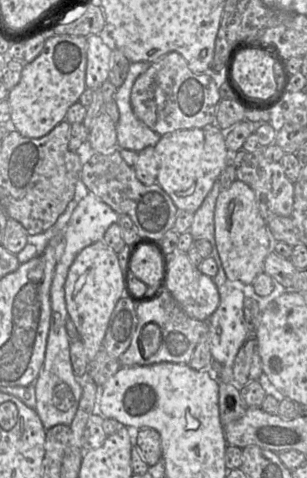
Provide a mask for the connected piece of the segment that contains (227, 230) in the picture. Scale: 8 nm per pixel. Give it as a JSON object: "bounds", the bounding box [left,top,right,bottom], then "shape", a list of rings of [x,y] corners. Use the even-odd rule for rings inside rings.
{"bounds":[214,180,276,284],"shape":[[[236,180],[219,193],[214,226],[216,249],[227,279],[252,284],[255,277],[263,273],[264,260],[273,251],[276,241],[259,211],[254,191],[246,183]]]}

